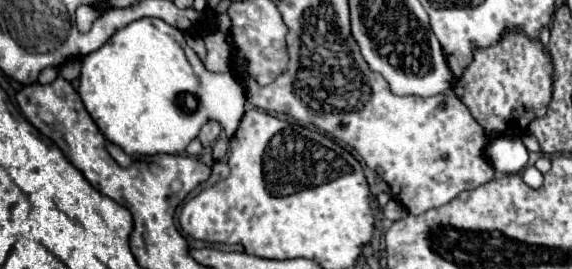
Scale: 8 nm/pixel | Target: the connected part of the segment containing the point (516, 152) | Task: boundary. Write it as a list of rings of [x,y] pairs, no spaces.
[[[495,133],[489,137],[489,145],[485,153],[489,163],[495,167],[495,171],[505,175],[519,173],[529,161],[529,151],[525,149],[519,137],[505,137]]]

